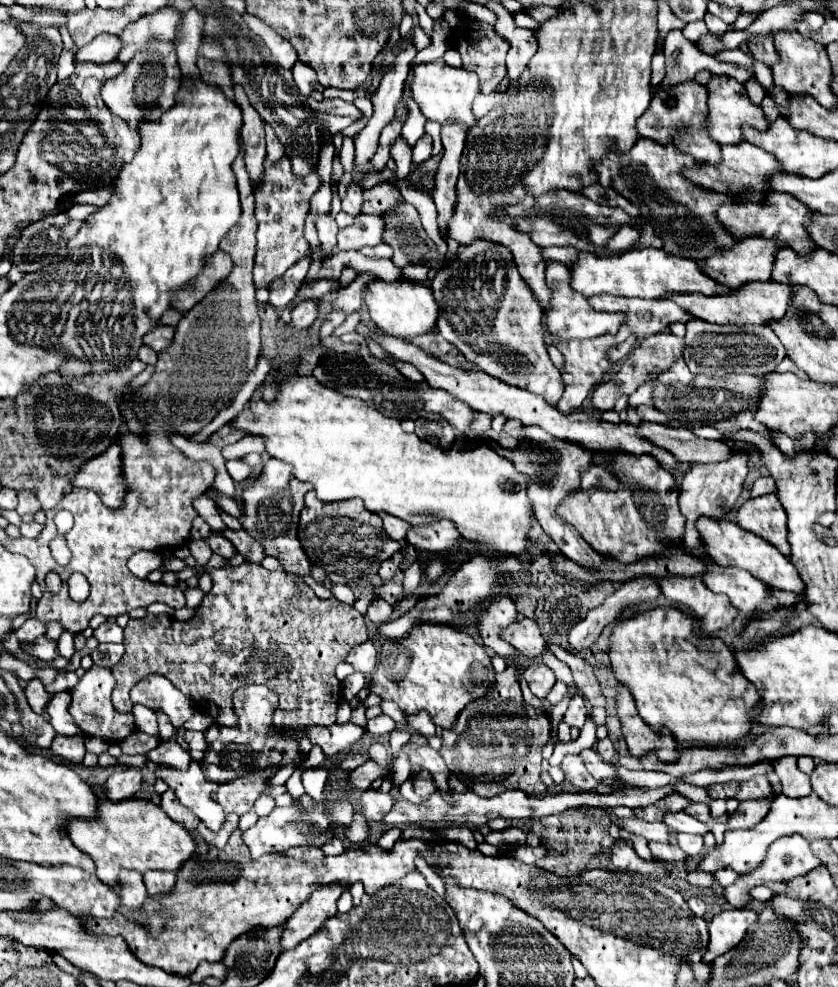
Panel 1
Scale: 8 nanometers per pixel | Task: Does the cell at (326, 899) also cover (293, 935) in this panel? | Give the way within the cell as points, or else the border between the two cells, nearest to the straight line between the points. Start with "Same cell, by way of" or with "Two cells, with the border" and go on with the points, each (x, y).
Same cell, by way of (319, 912), (314, 923)

